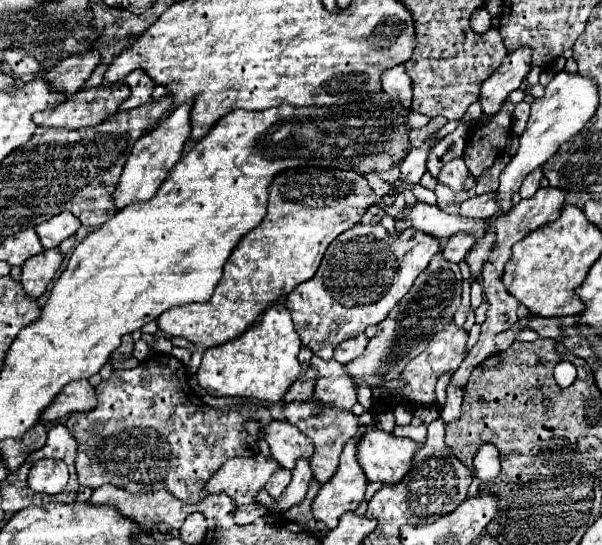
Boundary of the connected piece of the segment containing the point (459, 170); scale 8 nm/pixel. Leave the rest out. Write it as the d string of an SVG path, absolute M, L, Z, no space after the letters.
M460 157L460 159L453 159L443 166L437 180L448 185L450 189L456 189L456 193L460 193L464 181L468 179L469 175L465 161L462 161L462 157Z

